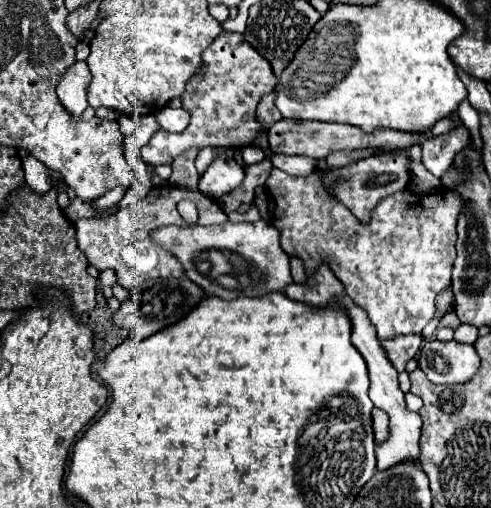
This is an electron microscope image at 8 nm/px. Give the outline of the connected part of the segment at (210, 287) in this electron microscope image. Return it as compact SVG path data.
M264 220L254 224L218 224L218 226L166 226L152 232L152 240L172 252L184 266L186 276L206 294L224 300L248 296L260 298L268 292L282 292L290 282L290 258L280 248L280 232Z

